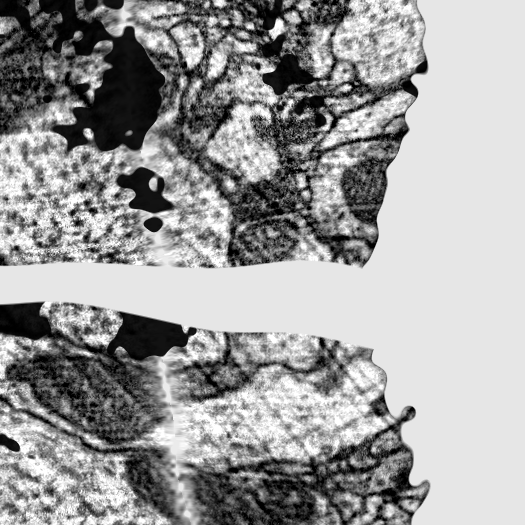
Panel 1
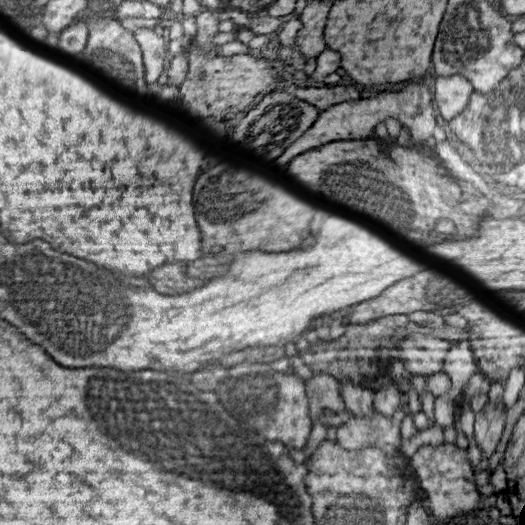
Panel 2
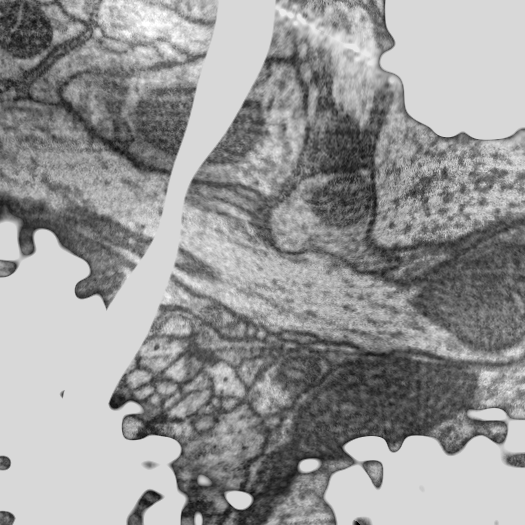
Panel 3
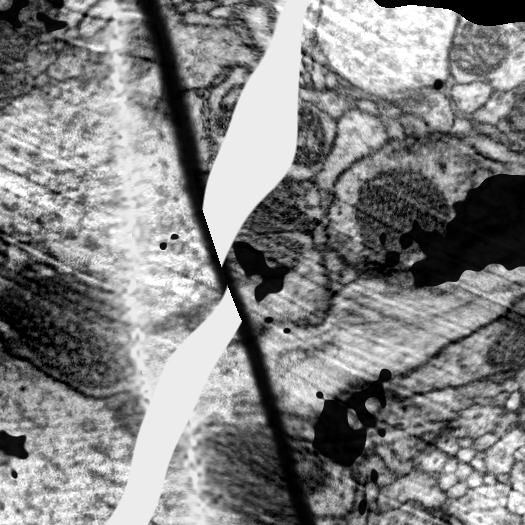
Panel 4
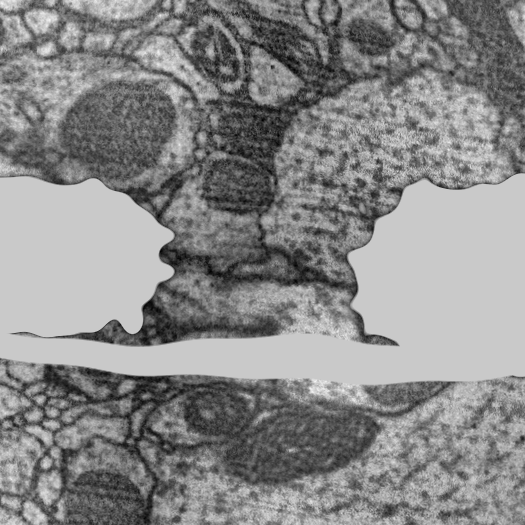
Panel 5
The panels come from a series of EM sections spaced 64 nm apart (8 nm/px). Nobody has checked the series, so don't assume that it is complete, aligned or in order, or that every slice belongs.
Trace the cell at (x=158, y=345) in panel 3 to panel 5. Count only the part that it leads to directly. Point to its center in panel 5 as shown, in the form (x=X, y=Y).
(x=27, y=368)

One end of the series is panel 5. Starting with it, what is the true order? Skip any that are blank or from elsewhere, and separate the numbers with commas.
5, 4, 2, 1, 3

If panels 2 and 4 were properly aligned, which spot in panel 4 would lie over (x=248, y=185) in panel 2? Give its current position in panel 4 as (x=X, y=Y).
(x=269, y=255)

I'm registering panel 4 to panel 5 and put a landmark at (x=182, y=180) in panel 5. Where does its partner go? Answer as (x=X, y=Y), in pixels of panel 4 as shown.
(x=328, y=258)

